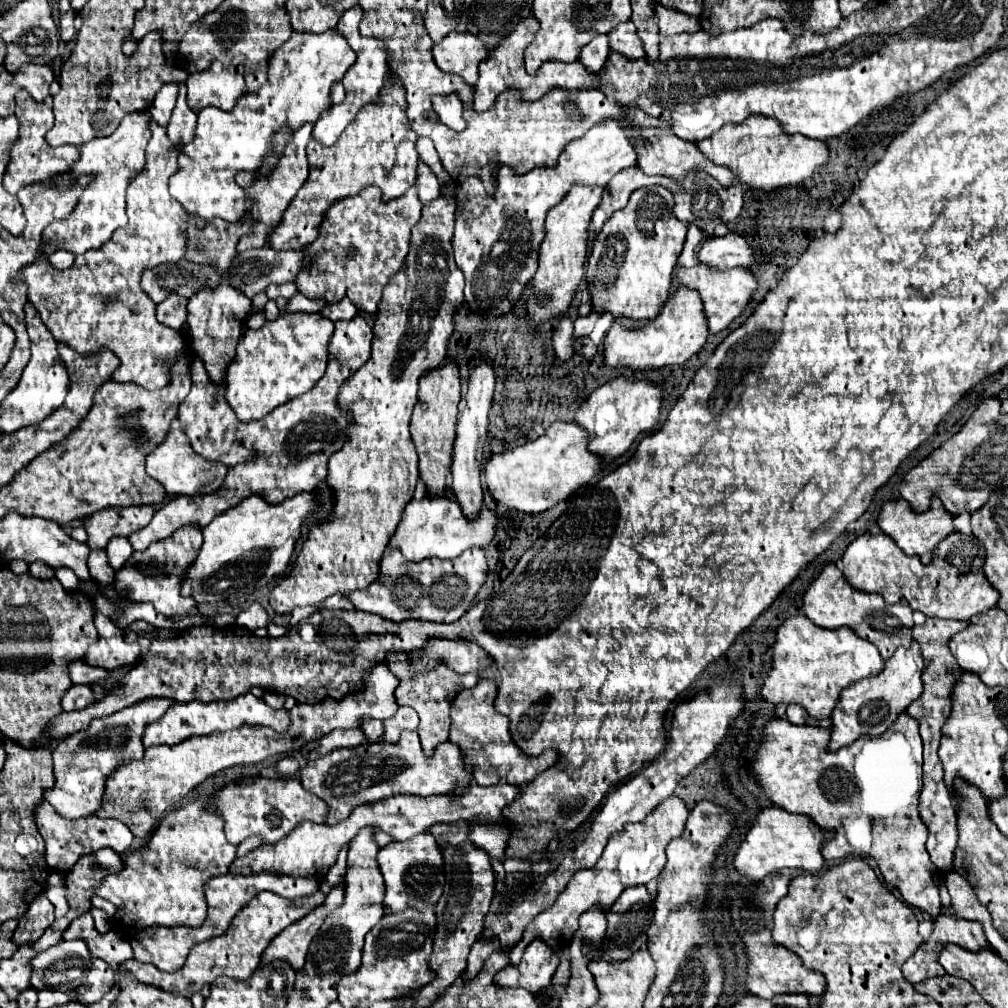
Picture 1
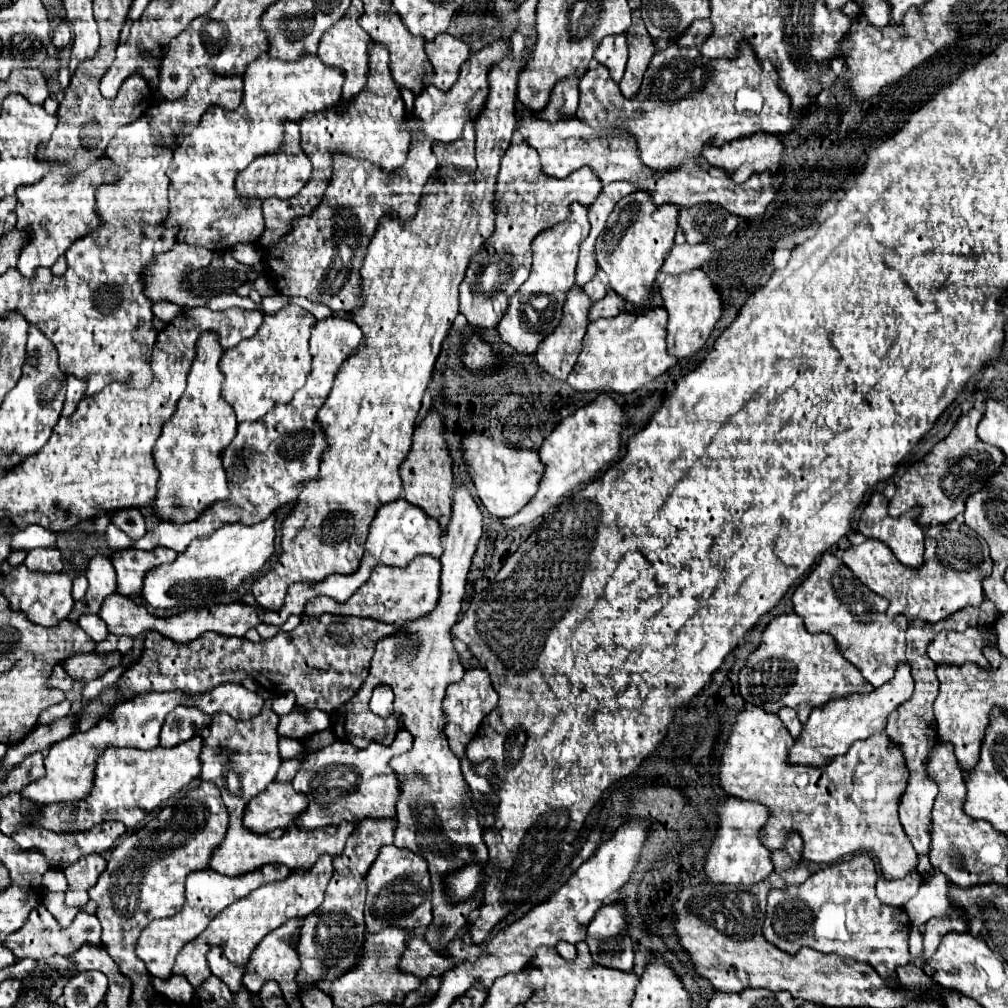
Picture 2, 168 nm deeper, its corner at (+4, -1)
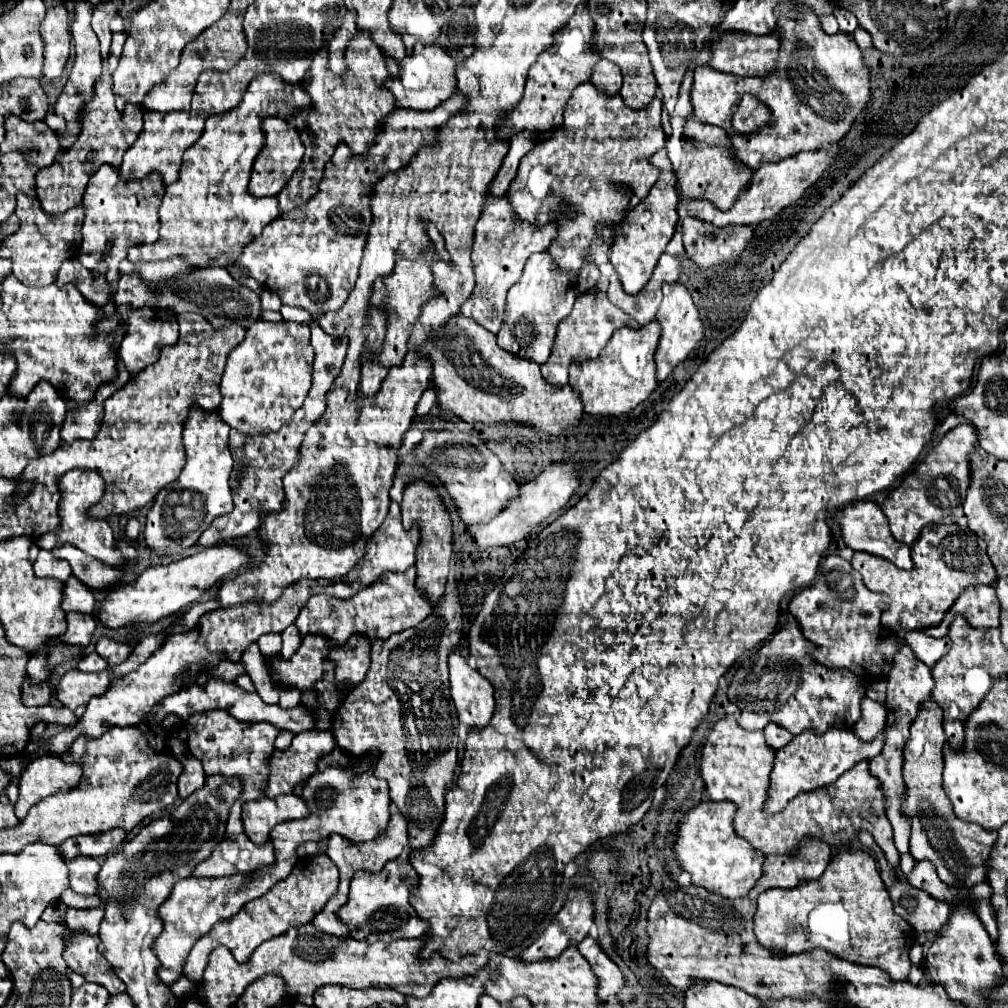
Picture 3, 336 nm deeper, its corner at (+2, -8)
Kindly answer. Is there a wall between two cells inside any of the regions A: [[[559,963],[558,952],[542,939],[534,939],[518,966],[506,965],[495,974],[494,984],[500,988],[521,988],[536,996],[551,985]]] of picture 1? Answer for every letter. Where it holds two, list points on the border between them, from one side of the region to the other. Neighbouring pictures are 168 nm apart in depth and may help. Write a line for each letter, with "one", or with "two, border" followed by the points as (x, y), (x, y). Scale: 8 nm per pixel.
A: one

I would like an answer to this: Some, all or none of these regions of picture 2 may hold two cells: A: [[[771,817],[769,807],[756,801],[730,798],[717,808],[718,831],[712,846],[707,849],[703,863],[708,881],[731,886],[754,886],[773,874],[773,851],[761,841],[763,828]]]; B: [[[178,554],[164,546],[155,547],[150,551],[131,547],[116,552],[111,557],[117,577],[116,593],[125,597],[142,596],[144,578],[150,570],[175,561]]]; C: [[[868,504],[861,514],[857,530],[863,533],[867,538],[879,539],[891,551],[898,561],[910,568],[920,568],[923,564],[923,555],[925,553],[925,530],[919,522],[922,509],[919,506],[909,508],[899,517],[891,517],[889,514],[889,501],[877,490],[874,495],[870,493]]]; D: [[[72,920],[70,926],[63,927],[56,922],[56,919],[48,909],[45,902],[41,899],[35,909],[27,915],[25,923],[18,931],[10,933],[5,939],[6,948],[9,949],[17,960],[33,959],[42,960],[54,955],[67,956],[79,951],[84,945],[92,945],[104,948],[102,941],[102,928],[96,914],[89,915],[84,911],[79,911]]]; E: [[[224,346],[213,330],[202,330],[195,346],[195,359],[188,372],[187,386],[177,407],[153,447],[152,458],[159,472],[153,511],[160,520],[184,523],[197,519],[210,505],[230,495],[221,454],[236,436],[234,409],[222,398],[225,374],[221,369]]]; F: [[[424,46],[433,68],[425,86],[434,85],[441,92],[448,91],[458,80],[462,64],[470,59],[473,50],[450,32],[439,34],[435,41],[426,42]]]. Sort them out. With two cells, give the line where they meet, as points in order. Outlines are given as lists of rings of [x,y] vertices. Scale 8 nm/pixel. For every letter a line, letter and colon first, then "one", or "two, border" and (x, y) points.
A: one
B: one
C: one
D: one
E: one
F: one

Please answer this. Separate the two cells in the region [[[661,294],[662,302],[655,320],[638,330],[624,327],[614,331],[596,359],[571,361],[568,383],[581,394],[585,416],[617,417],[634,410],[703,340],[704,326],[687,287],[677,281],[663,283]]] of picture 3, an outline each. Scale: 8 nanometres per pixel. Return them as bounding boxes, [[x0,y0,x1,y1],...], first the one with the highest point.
[[654,282,704,383],[568,320,660,416]]

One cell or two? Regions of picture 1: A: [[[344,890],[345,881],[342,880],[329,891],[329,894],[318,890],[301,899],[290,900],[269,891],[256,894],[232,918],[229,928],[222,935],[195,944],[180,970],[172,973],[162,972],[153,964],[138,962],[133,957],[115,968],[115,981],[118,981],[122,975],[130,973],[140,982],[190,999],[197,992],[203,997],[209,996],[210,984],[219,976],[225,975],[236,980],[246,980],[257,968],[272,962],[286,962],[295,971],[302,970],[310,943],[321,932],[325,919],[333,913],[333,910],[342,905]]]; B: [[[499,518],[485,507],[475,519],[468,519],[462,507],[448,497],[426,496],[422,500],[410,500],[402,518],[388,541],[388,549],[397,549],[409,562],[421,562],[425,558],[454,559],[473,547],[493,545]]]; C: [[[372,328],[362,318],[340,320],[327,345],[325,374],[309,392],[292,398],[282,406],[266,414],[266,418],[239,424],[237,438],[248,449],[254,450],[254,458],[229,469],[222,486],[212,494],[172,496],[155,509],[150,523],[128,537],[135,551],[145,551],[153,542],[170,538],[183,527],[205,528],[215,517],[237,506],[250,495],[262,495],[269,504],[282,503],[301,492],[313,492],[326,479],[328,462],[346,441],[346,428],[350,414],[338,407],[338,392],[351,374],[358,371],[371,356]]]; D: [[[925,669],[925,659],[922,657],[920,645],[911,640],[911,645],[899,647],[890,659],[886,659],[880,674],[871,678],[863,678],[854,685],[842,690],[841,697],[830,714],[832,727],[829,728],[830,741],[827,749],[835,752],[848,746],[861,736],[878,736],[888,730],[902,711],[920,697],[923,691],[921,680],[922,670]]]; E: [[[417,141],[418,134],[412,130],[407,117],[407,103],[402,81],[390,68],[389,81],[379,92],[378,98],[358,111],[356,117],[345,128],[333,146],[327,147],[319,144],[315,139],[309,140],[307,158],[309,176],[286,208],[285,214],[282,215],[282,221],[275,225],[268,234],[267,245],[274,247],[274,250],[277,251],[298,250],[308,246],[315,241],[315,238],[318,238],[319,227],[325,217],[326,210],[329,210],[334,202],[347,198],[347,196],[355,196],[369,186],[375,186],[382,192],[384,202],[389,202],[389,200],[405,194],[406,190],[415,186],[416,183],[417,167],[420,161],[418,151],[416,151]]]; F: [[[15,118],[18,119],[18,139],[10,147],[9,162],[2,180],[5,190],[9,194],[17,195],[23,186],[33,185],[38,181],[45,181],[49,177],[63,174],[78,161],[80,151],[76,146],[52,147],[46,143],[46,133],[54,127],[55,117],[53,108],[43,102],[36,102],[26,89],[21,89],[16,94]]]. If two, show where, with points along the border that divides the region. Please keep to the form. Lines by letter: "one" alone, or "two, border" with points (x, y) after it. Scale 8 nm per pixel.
A: two, border (325, 894), (321, 904), (305, 916), (290, 923), (272, 939), (261, 954), (259, 966)
B: one
C: one
D: one
E: one
F: one

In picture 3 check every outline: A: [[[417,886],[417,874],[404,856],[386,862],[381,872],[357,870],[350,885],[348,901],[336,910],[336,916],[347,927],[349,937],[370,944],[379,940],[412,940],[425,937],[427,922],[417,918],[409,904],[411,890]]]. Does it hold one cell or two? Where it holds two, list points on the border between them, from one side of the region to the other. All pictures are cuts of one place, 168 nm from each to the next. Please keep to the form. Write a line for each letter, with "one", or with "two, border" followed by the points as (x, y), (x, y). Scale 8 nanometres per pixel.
A: one

